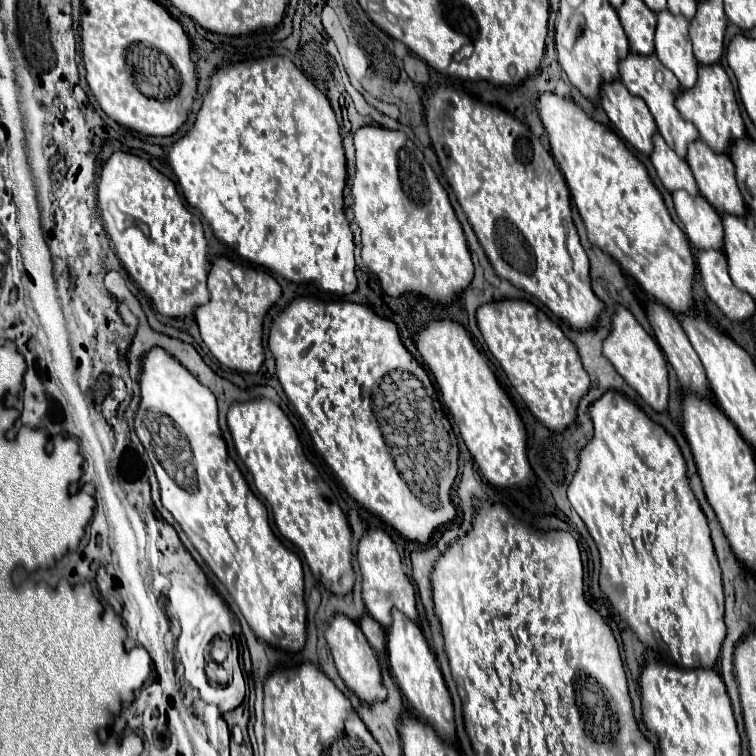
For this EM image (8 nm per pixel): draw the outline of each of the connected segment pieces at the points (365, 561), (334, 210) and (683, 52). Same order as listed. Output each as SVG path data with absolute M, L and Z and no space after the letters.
M369 529L359 539L357 563L363 577L363 601L365 601L367 613L375 621L379 621L381 627L387 629L391 625L391 609L399 609L403 615L417 621L419 615L417 615L415 589L403 571L403 563L401 563L401 557L393 539L383 529Z
M271 55L269 57L251 59L243 62L225 63L217 67L217 71L211 77L209 91L203 99L203 105L197 113L197 121L193 129L175 141L175 145L169 149L169 163L173 167L173 173L179 179L179 185L183 189L185 199L189 205L197 207L203 217L209 221L213 233L217 239L227 243L231 249L235 249L243 259L263 265L269 271L285 277L293 283L315 283L319 289L337 293L337 295L349 295L357 289L357 277L355 277L355 257L353 257L353 235L349 229L349 223L343 213L343 189L347 179L347 165L345 165L345 153L341 143L339 125L335 119L335 113L331 109L329 99L295 67L295 63L289 57Z
M667 9L657 13L655 53L661 63L673 71L683 89L691 89L697 83L697 59L693 55L689 39L689 21L681 15L673 15Z

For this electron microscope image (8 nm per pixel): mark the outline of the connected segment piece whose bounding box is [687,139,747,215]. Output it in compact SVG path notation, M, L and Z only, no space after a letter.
M697 139L689 143L687 163L695 175L699 193L717 213L747 213L745 201L737 189L735 166L725 153L713 153L705 141Z

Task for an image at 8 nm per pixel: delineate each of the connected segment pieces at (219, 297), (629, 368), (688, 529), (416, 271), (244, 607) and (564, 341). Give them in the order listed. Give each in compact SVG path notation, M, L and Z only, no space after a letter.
M217 257L209 271L211 301L199 305L195 319L201 339L219 363L243 373L257 373L263 365L263 317L281 297L281 285L265 271L239 267L227 257Z
M621 305L615 307L611 331L603 341L603 355L611 361L611 365L617 369L617 373L645 399L647 405L651 405L659 413L667 409L669 385L667 385L667 361L665 361L665 355L659 349L657 341L631 315L631 311L627 311Z
M619 391L599 397L589 407L589 417L595 435L579 451L579 467L567 495L601 553L601 591L645 647L661 642L670 655L677 653L675 661L664 663L685 669L715 667L725 641L723 575L707 519L689 487L687 463L679 445Z
M379 125L361 127L355 133L355 149L357 173L351 187L351 199L355 221L361 229L361 257L365 267L379 277L383 291L391 297L415 291L431 301L451 303L471 283L473 261L447 191L439 183L431 167L425 163L415 143L403 131L391 131Z
M153 347L141 371L141 403L135 413L135 433L143 443L161 487L161 503L181 525L207 567L227 587L239 605L253 633L283 651L301 651L305 645L307 609L303 599L303 569L299 557L281 545L269 527L265 505L251 493L239 467L227 461L227 445L219 429L219 411L215 395L201 385L175 357L161 347Z
M501 299L481 305L477 309L477 325L489 351L499 361L531 413L547 429L557 433L575 423L577 405L589 391L589 375L581 365L577 347L565 333L541 309L523 299Z

